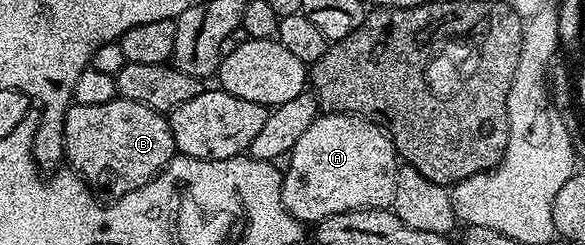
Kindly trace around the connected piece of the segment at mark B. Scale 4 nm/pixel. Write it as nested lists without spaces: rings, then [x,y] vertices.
[[[116,96],[114,101],[96,103],[94,107],[72,103],[65,115],[63,155],[66,164],[71,164],[68,166],[92,190],[108,193],[108,198],[123,197],[129,191],[145,187],[166,169],[176,153],[170,120],[156,109],[145,107],[145,103],[133,103]]]

